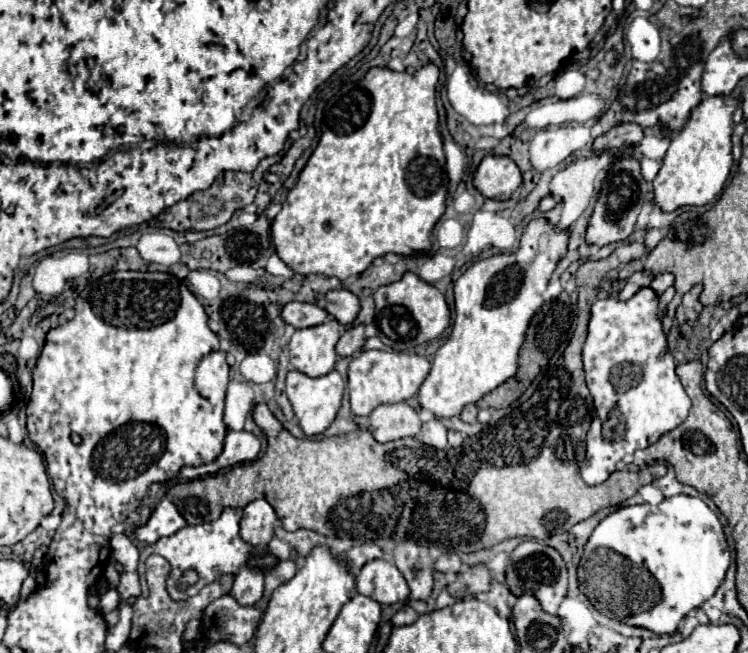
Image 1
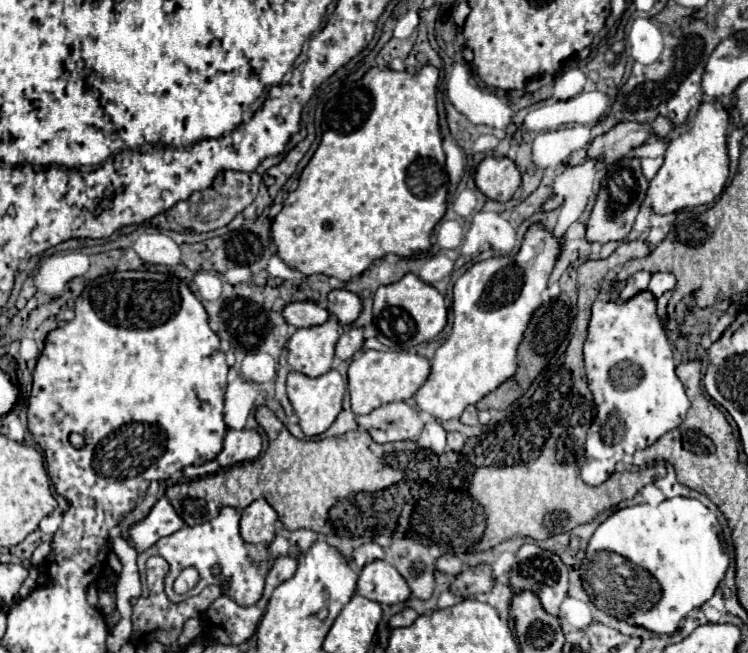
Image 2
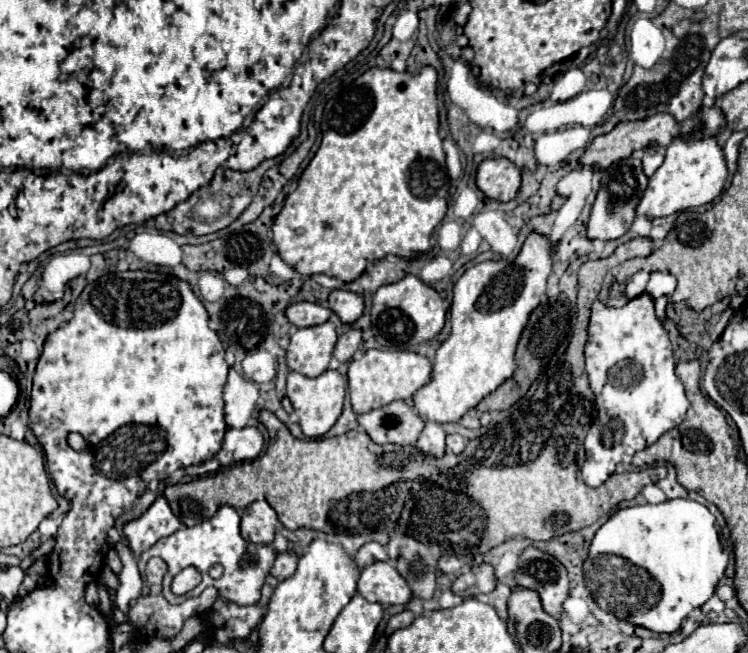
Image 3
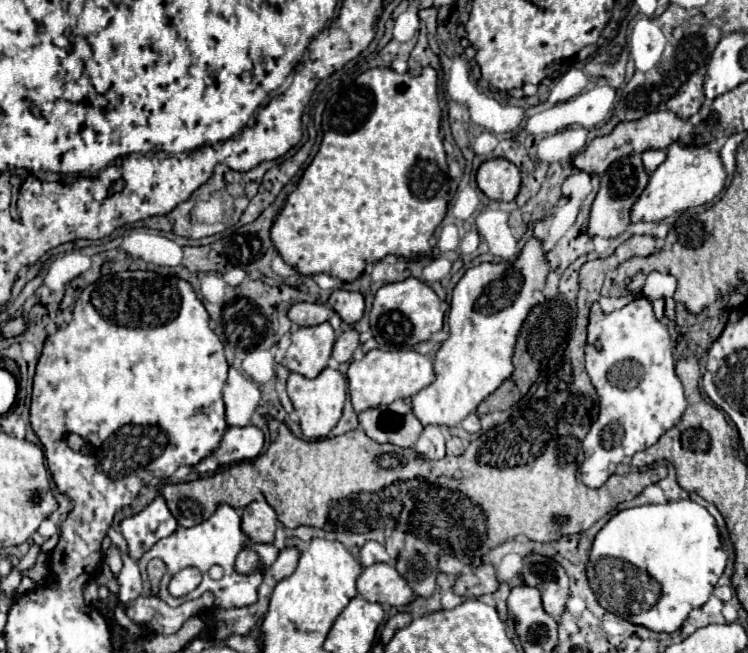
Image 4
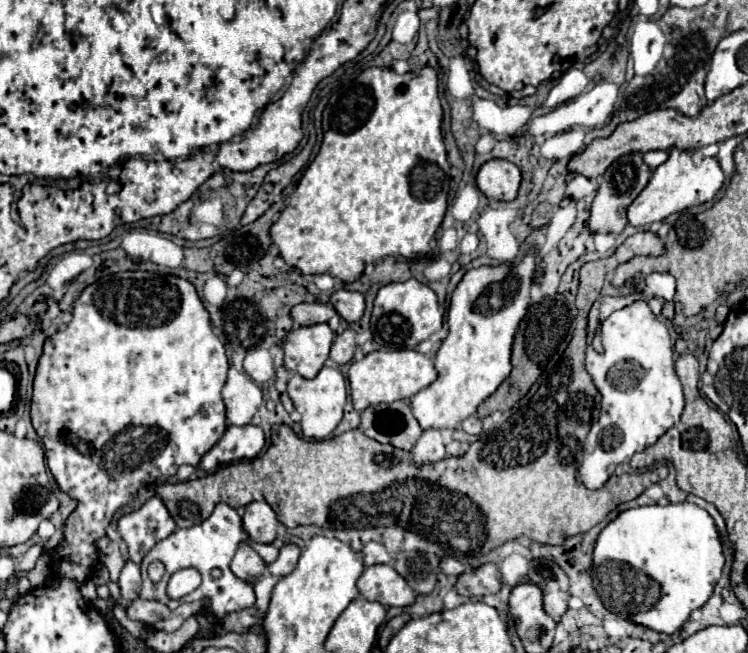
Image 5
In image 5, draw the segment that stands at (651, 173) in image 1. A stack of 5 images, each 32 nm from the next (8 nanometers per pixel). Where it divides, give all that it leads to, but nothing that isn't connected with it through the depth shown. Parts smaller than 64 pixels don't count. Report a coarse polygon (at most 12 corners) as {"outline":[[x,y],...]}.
{"outline":[[664,150],[644,154],[644,162],[650,170],[656,170],[668,154]]}

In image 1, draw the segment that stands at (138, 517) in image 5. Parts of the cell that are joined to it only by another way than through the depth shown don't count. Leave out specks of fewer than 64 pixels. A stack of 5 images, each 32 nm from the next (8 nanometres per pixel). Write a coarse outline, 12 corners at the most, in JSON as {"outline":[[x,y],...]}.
{"outline":[[164,496],[136,538],[154,544],[184,526],[174,502]]}

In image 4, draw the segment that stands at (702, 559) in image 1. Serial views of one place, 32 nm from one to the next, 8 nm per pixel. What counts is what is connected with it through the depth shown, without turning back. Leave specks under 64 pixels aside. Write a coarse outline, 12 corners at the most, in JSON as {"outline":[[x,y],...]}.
{"outline":[[692,500],[620,510],[592,556],[660,584],[632,624],[666,634],[712,596],[728,560]]}

